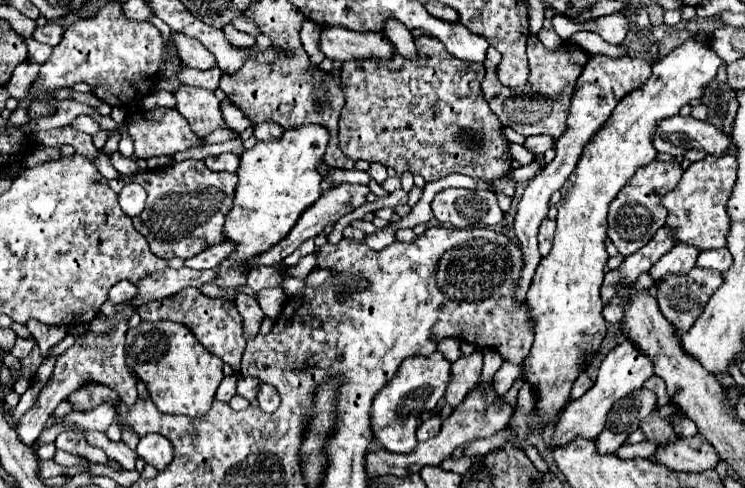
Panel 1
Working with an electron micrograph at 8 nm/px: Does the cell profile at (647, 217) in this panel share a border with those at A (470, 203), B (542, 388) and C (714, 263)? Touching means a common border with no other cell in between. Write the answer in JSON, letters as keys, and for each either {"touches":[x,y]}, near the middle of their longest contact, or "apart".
{"A":"apart","B":{"touches":[619,191]},"C":"apart"}

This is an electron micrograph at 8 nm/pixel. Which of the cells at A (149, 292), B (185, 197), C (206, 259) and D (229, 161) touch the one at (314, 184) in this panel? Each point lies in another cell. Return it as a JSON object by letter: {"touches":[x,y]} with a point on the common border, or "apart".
{"A":{"touches":[217,275]},"B":{"touches":[231,206]},"C":{"touches":[233,250]},"D":{"touches":[239,163]}}

